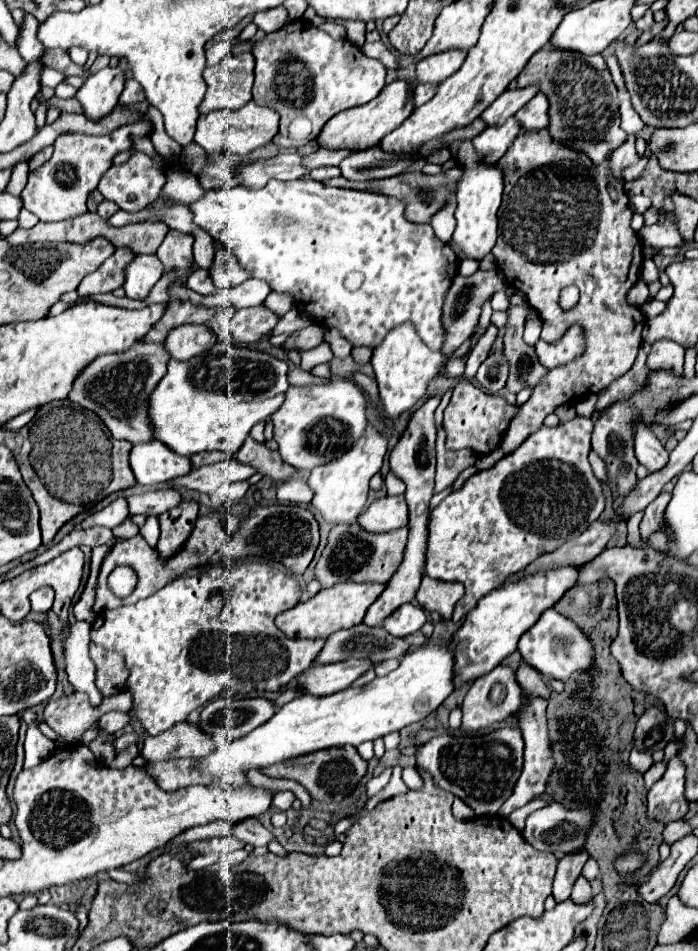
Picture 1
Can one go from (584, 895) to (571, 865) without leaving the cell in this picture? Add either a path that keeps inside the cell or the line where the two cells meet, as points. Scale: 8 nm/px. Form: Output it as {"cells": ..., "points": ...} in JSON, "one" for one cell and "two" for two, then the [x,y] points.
{"cells":"two","points":[[570,897],[574,884],[581,875]]}

